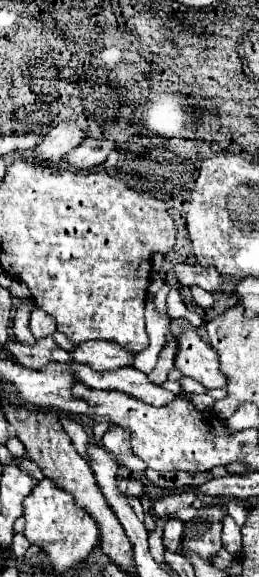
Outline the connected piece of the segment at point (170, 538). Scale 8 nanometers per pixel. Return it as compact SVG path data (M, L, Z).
M170 518L166 522L166 528L164 528L164 546L170 550L170 552L176 552L178 550L178 544L182 542L182 530L184 530L184 522L178 520L178 518Z

